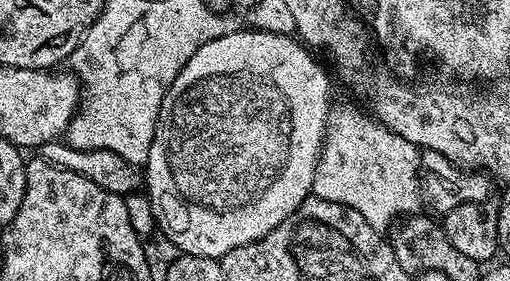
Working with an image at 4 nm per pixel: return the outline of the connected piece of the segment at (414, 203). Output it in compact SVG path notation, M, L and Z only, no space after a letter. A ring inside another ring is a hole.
M334 106L325 124L325 143L315 169L312 194L323 201L335 201L363 213L367 225L382 233L388 232L402 217L408 217L422 206L421 177L422 152L407 137L399 137L391 129L381 126L376 118L345 107Z

